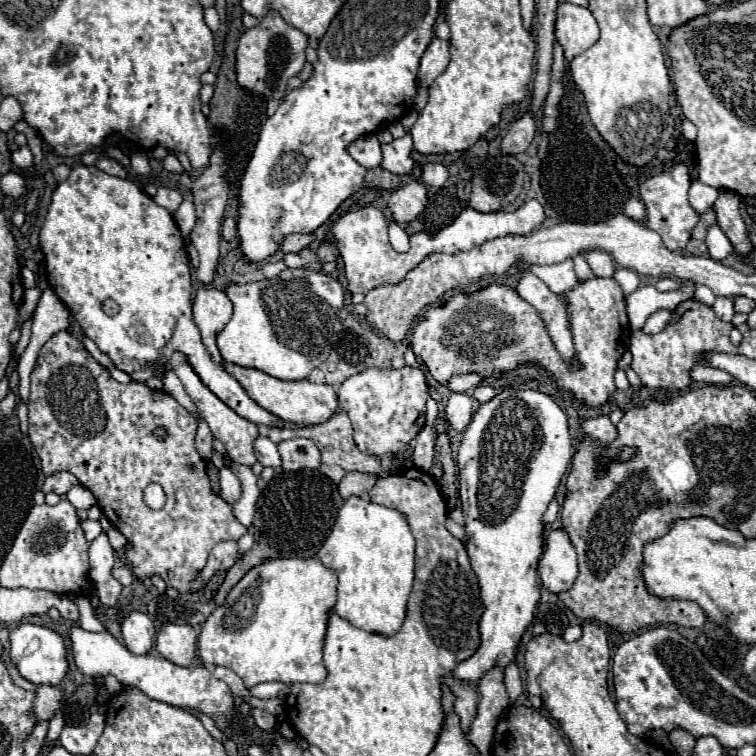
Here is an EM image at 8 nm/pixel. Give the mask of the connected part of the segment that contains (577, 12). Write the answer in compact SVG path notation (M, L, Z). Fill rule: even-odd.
M567 1L559 3L555 19L555 39L563 47L565 59L571 61L599 39L597 21L587 7L579 7Z

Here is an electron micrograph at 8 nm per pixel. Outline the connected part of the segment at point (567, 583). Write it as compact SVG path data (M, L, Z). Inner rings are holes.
M549 529L545 533L545 549L539 559L539 577L551 593L567 591L577 579L577 553L565 529Z

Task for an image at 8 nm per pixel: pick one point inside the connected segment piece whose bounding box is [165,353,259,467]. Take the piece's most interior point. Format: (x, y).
(238, 435)

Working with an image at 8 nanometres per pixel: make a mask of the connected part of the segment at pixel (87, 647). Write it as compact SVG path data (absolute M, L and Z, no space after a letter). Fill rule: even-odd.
M73 627L69 633L69 639L73 643L73 661L79 667L83 675L91 677L105 677L107 673L115 675L121 685L131 685L141 689L149 699L163 701L175 707L189 707L195 709L201 715L207 715L215 721L217 729L227 735L233 715L233 695L229 687L215 679L205 667L179 667L171 661L157 657L157 655L135 655L129 653L125 645L121 645L111 633L89 633L81 627Z

